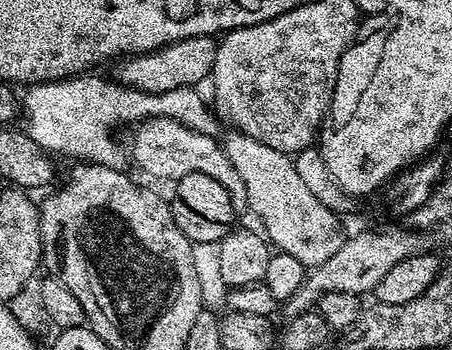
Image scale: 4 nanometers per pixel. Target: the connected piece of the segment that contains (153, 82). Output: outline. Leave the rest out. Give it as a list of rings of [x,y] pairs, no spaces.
[[[215,36],[211,37],[187,37],[181,41],[175,41],[161,49],[154,49],[151,53],[138,53],[128,55],[119,62],[116,69],[115,80],[121,86],[142,93],[169,93],[178,87],[187,85],[196,87],[209,80],[218,41]]]

